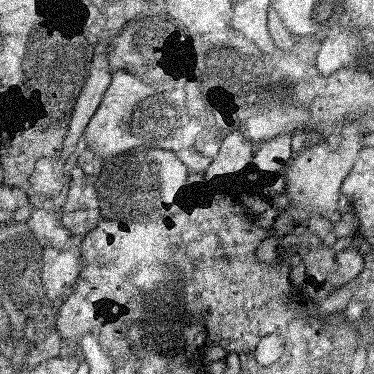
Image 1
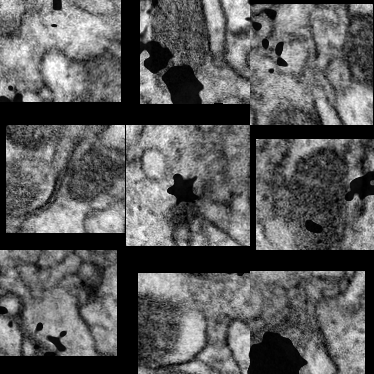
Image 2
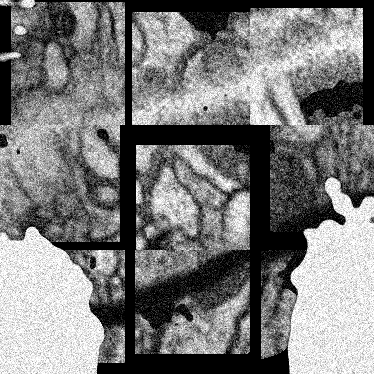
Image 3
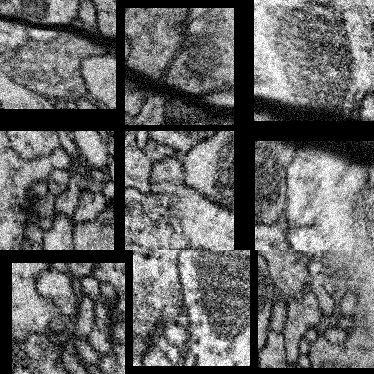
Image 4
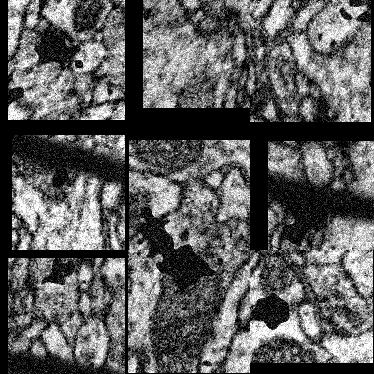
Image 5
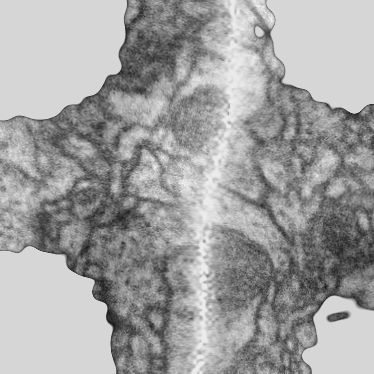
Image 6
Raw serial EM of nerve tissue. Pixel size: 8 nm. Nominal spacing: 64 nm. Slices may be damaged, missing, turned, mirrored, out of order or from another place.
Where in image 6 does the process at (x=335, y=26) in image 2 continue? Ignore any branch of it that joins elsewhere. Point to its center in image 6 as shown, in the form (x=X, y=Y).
(x=281, y=169)

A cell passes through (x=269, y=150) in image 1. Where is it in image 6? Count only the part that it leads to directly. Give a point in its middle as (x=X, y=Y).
(x=78, y=147)

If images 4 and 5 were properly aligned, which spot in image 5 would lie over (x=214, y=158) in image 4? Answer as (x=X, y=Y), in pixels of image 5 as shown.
(x=155, y=195)

